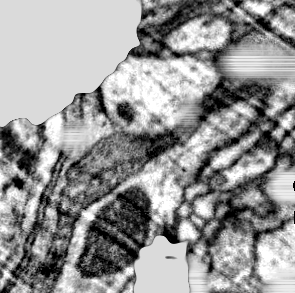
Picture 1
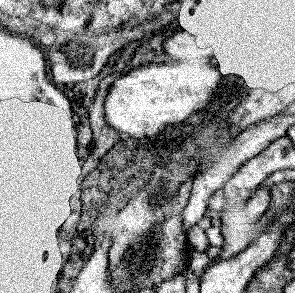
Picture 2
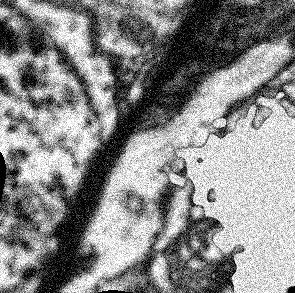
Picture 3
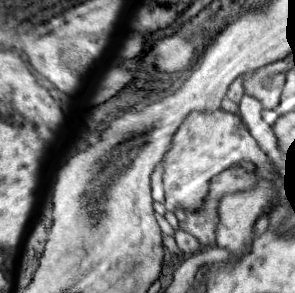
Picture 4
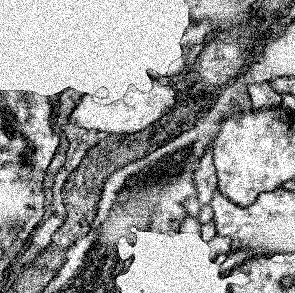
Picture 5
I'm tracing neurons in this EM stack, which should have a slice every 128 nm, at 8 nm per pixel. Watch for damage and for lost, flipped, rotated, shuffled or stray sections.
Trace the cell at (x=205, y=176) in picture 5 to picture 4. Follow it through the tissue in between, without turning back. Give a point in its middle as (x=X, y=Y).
(x=157, y=189)

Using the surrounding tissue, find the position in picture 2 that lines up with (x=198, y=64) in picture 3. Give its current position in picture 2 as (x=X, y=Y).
(x=191, y=109)

